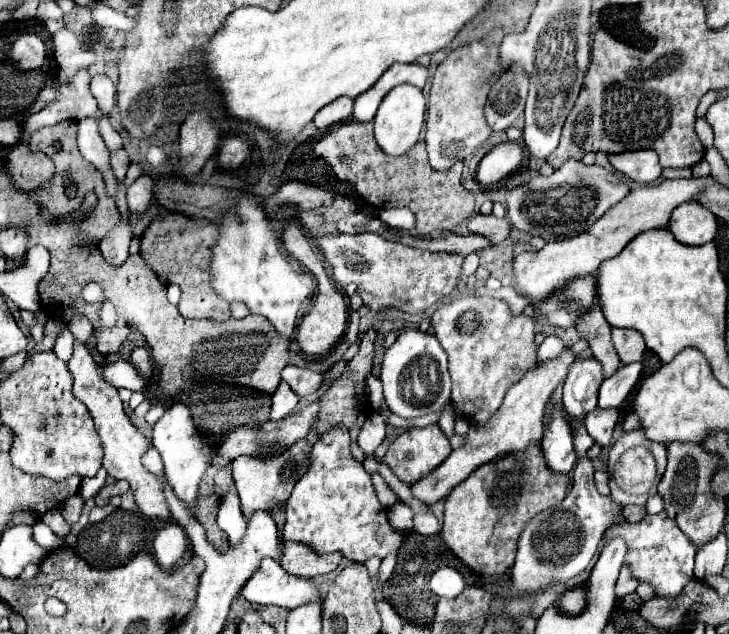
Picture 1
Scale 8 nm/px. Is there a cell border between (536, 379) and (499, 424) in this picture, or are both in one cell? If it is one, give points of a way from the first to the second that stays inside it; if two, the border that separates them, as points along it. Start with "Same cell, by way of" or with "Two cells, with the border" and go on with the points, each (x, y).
Same cell, by way of (509, 417)

